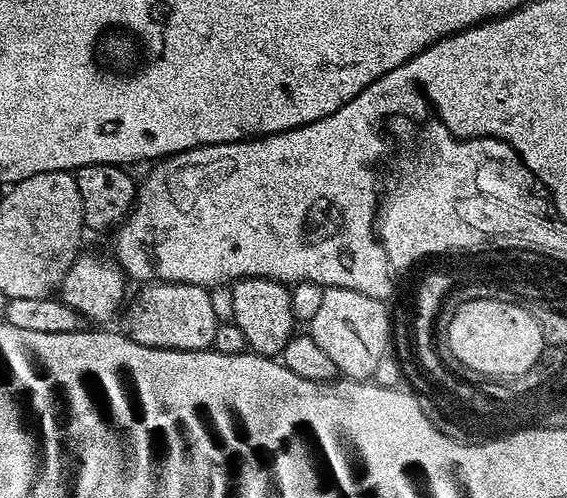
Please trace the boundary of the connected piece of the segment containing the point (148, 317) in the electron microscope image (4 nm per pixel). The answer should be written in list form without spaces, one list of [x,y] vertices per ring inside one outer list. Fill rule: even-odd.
[[[180,281],[150,282],[122,310],[120,332],[147,347],[197,350],[211,348],[219,322],[213,312],[210,292],[201,285]]]

